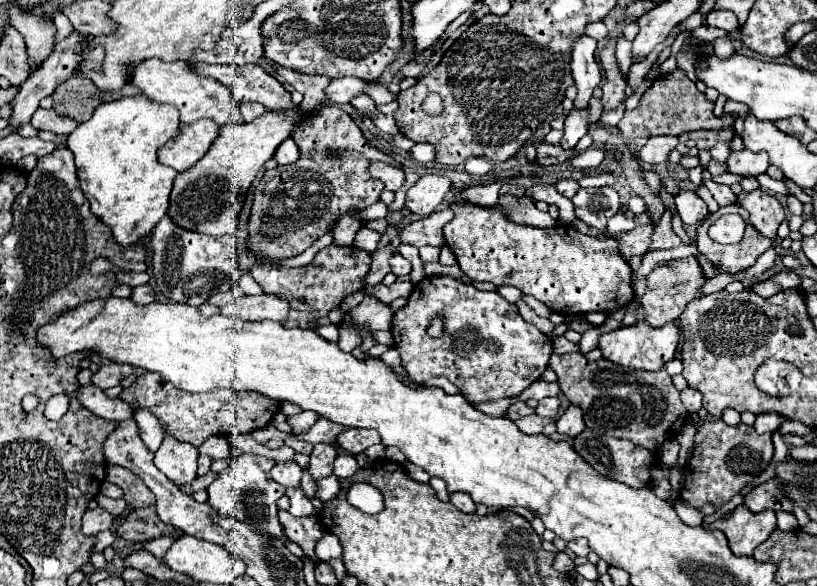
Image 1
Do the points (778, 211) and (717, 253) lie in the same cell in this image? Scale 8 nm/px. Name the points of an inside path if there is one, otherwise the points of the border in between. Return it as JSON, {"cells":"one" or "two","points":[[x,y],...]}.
{"cells":"two","points":[[736,203],[749,213],[750,226],[753,226],[760,234],[771,239]]}

